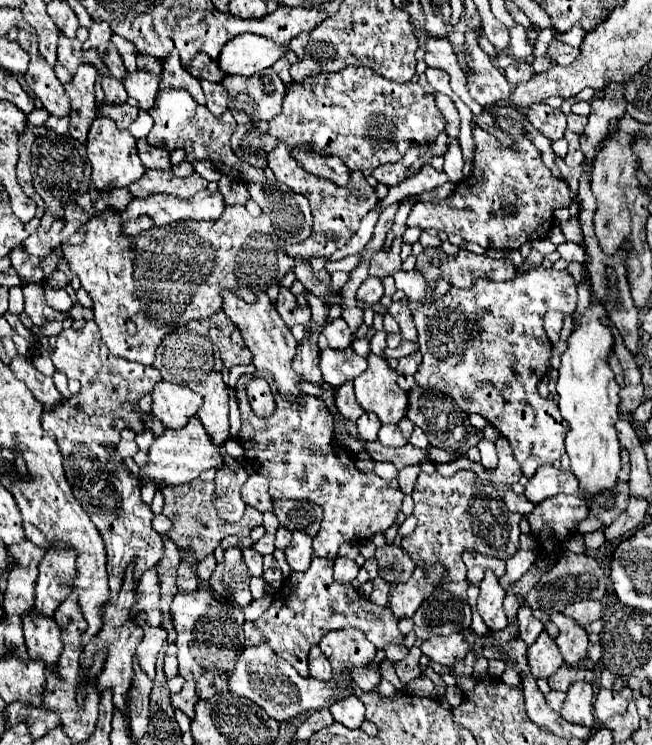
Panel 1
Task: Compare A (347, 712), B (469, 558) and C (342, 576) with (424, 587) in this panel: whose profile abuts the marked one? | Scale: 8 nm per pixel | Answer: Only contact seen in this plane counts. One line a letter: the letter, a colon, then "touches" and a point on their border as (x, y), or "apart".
A: apart
B: apart
C: apart

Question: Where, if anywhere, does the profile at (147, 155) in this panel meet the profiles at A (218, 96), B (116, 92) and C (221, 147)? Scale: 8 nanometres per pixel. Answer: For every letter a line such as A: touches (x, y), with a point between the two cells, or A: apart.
A: apart
B: apart
C: touches (157, 146)

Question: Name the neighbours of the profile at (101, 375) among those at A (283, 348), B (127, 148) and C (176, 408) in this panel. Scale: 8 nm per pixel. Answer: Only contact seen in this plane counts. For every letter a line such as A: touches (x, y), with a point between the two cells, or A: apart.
A: apart
B: apart
C: touches (155, 384)

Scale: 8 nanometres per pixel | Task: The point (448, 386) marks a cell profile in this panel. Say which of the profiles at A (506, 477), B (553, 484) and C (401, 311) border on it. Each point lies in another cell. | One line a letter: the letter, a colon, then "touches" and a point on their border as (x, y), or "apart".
A: touches (513, 454)
B: touches (542, 466)
C: touches (412, 317)

